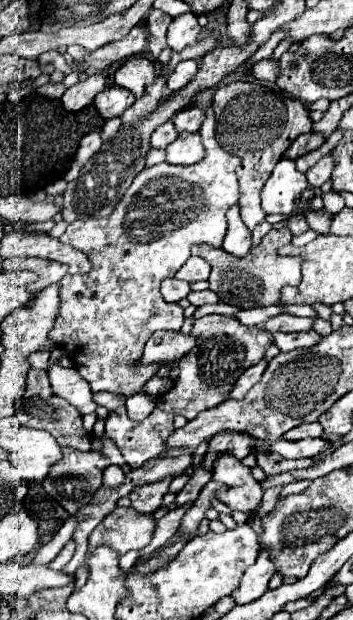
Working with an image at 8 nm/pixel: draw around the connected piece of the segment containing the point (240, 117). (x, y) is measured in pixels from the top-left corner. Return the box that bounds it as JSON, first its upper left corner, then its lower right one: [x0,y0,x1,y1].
[214,80,312,232]

